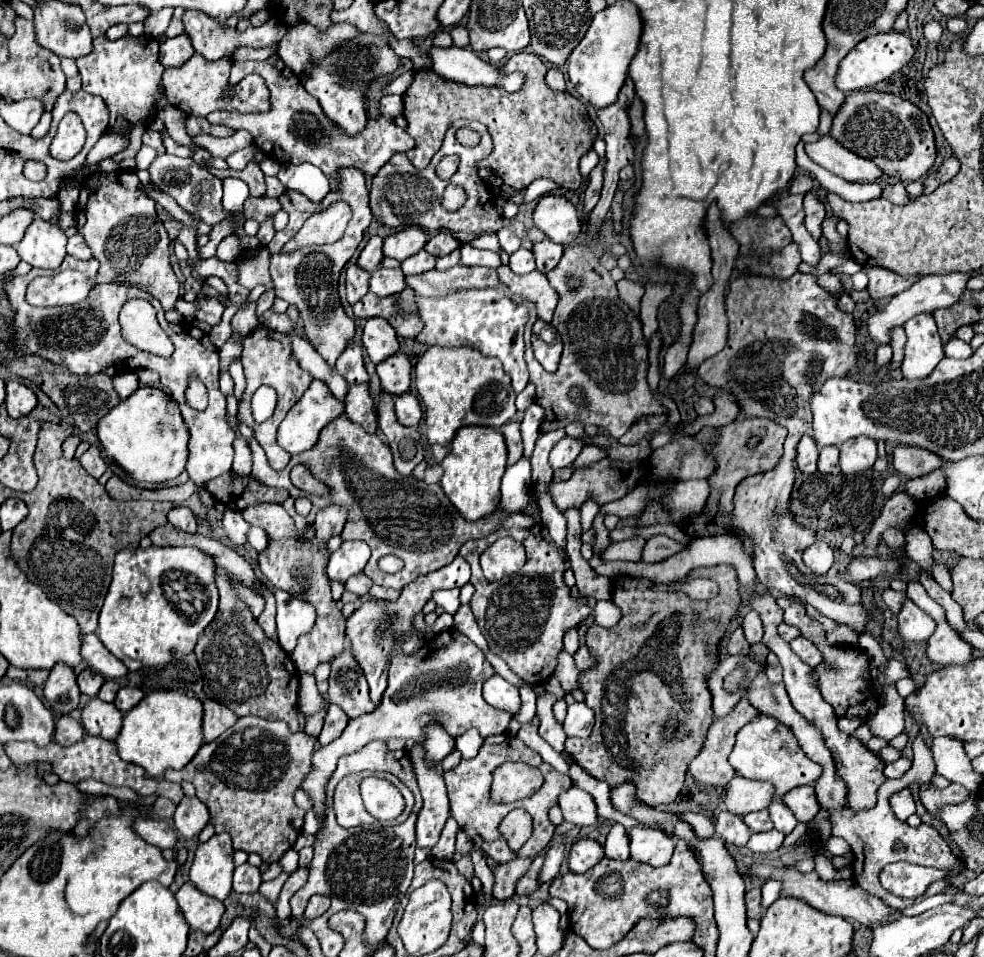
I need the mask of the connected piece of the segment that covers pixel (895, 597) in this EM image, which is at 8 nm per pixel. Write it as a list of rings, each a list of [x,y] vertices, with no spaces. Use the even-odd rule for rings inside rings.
[[[890,588],[882,592],[882,598],[884,598],[886,606],[890,608],[890,612],[892,612],[894,616],[898,616],[898,612],[900,612],[902,606],[904,606],[904,602],[908,600],[906,592],[894,592],[894,590],[890,590]]]

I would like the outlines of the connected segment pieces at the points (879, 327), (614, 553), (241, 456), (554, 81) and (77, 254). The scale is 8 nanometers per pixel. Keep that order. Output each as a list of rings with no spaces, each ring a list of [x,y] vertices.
[[[952,272],[952,274],[928,274],[922,276],[918,282],[914,282],[910,288],[906,288],[904,292],[892,296],[890,304],[884,310],[878,310],[870,320],[868,320],[868,332],[870,338],[874,340],[874,344],[886,344],[890,342],[890,328],[894,326],[902,326],[906,320],[910,320],[914,314],[920,312],[932,312],[936,308],[946,308],[952,306],[954,302],[960,302],[960,298],[966,292],[966,282],[968,282],[968,274],[962,272]]]
[[[630,538],[630,540],[624,540],[624,542],[612,544],[612,548],[606,550],[600,558],[604,562],[610,562],[610,560],[632,560],[632,562],[638,562],[642,546],[644,546],[644,538]]]
[[[236,438],[234,440],[234,464],[232,464],[232,472],[240,474],[240,476],[248,476],[252,472],[252,450],[248,446],[248,442],[244,438]]]
[[[548,69],[545,82],[552,90],[566,90],[566,80],[563,73],[558,69]]]
[[[74,234],[74,236],[68,238],[68,248],[66,248],[66,250],[68,250],[70,256],[74,256],[74,258],[78,258],[78,260],[90,260],[90,258],[92,258],[90,248],[88,248],[86,240],[84,240],[80,234]]]

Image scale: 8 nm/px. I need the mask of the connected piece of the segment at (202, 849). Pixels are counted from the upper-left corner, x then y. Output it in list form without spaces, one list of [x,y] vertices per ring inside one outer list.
[[[222,832],[222,834],[214,834],[208,842],[200,844],[190,868],[190,882],[206,896],[218,898],[218,900],[226,900],[228,894],[232,892],[232,870],[234,870],[234,862],[232,862],[232,838],[230,834]]]

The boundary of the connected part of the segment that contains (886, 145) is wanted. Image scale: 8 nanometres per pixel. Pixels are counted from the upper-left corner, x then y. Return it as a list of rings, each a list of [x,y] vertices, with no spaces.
[[[852,92],[834,116],[830,136],[854,154],[872,160],[886,176],[902,182],[920,180],[936,160],[934,134],[926,114],[912,102],[884,92]]]

